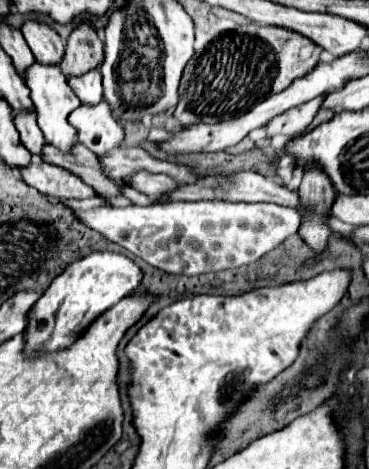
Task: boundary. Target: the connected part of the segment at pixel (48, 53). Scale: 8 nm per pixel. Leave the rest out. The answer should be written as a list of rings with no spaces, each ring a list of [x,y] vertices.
[[[27,21],[21,27],[21,33],[33,51],[35,61],[39,61],[41,65],[59,65],[61,63],[65,55],[65,43],[57,35],[57,31],[53,31],[45,23]]]

